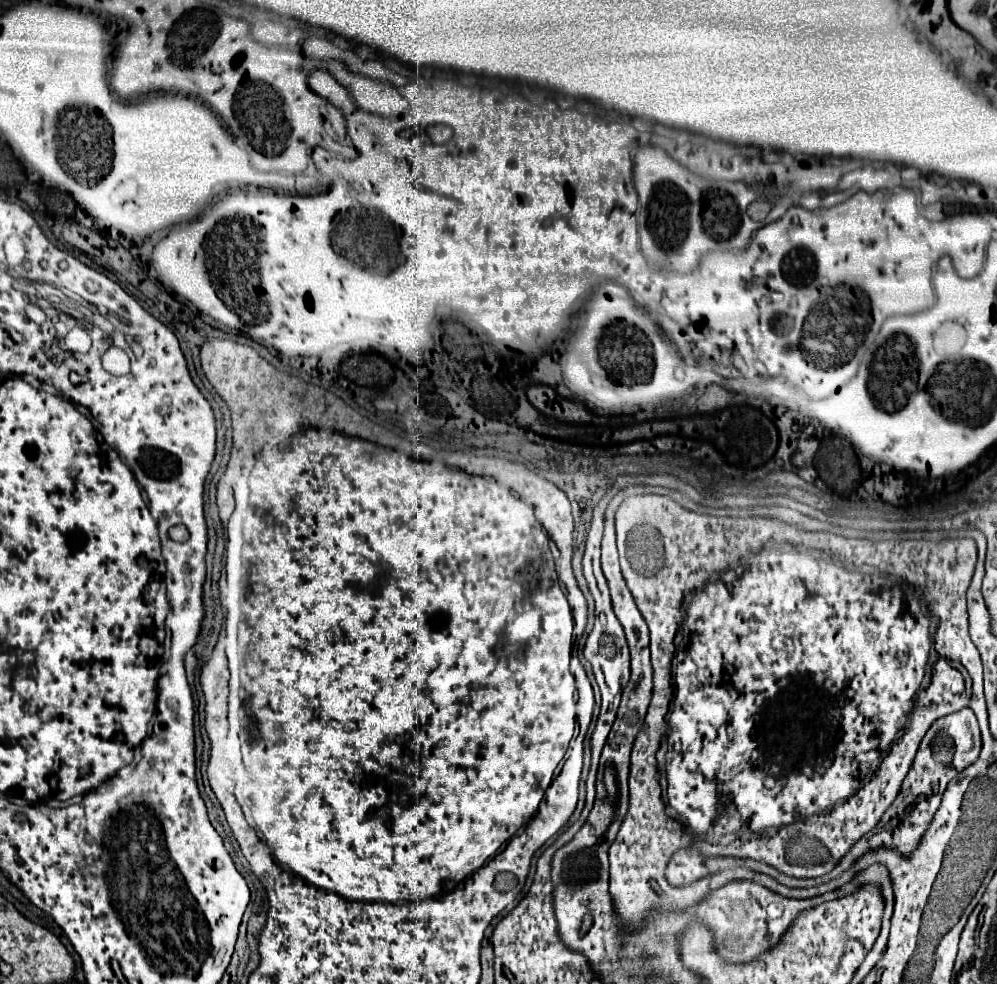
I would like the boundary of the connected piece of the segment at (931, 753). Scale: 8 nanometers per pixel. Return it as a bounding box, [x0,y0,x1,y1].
[863,708,981,856]

